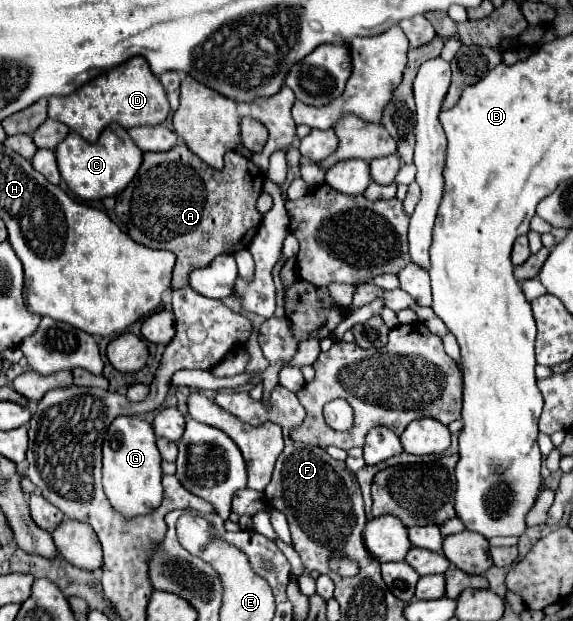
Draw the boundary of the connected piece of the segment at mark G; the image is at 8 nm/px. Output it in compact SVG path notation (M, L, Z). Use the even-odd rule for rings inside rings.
M120 415L112 421L102 445L102 485L112 507L124 517L150 513L162 501L162 457L156 447L152 425L138 417Z

